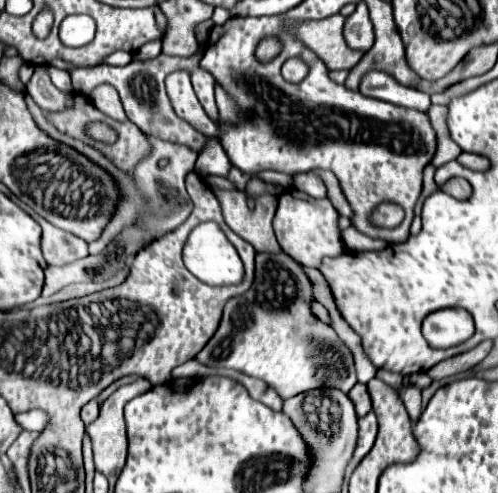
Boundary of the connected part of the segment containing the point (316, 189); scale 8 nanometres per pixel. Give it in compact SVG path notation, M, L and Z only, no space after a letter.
M301 173L301 175L295 175L295 183L293 183L299 191L311 195L311 197L325 197L325 185L319 177L315 177L313 173Z

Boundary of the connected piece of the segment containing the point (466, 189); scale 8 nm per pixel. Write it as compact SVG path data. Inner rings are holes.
M449 179L443 185L443 189L447 189L447 193L453 195L453 197L457 197L457 199L465 199L471 193L471 185L465 179Z

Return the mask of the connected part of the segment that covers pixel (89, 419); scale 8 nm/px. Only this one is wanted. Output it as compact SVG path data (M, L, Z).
M91 399L87 405L83 405L80 417L85 425L89 425L89 423L93 423L97 419L97 413L99 413L99 403L97 403L97 399Z

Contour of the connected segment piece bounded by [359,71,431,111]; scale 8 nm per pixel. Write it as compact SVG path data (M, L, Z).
M371 71L363 77L359 93L365 97L373 97L373 99L381 99L381 101L389 101L395 105L403 105L409 109L417 109L417 111L427 111L431 101L429 95L411 87L403 87L399 85L393 77L381 73L381 71Z

